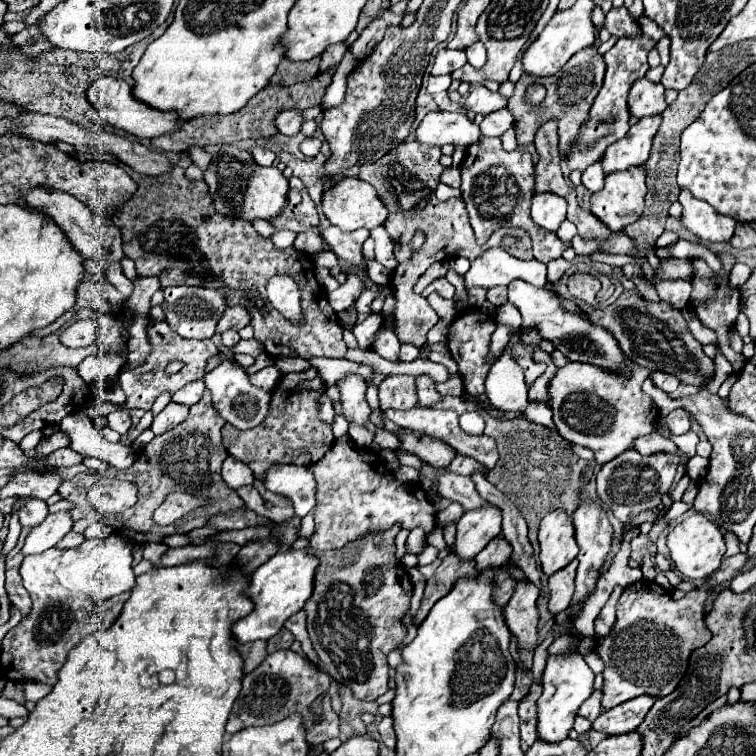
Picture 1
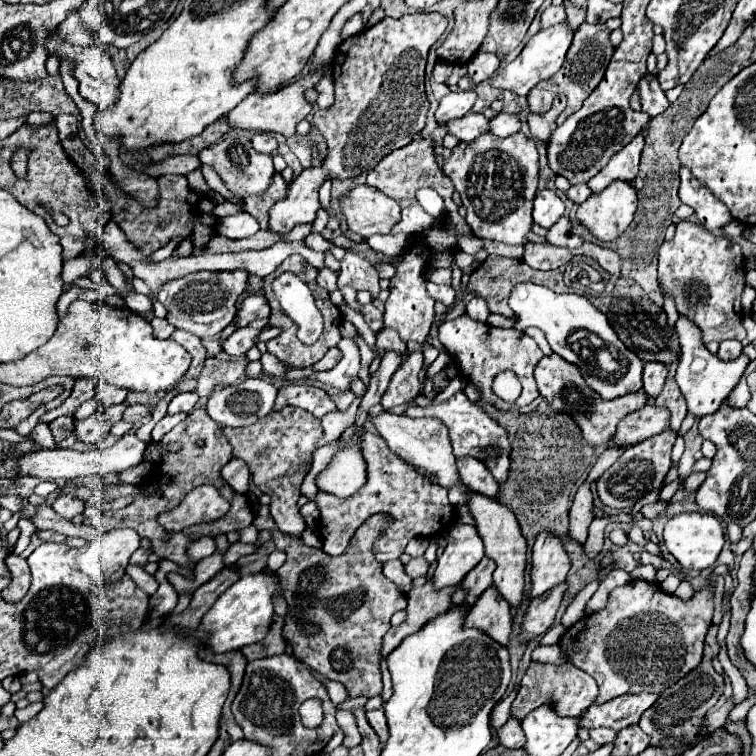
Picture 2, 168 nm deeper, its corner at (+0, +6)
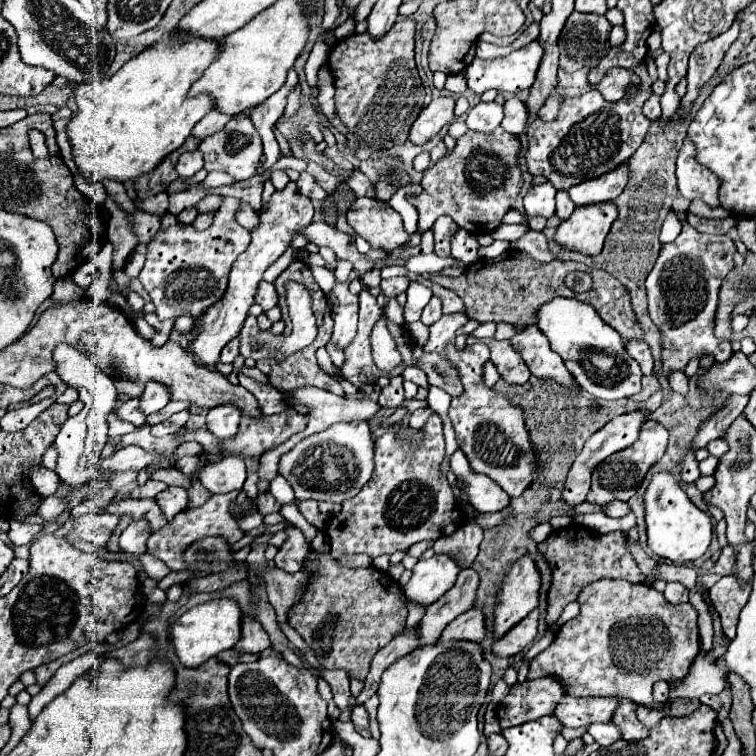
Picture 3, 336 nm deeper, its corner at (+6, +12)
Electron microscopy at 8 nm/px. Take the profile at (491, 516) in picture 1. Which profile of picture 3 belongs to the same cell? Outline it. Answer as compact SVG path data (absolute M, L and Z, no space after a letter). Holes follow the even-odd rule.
M434 556L430 560L418 560L408 584L400 586L400 592L406 602L430 606L452 588L458 572L460 566L450 556Z

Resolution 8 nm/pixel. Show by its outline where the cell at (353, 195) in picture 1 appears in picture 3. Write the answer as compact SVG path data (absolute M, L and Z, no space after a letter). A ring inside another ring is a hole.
M358 198L348 210L348 224L362 236L374 250L392 254L410 242L410 234L402 226L402 218L388 204Z

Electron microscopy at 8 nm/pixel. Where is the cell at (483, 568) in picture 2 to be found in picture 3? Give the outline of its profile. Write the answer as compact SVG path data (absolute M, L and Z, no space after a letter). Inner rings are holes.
M466 568L458 574L456 584L446 592L436 604L428 606L424 618L418 624L418 636L420 644L418 646L430 646L434 644L442 630L462 612L470 610L476 598L476 588L478 588L478 576L472 568Z

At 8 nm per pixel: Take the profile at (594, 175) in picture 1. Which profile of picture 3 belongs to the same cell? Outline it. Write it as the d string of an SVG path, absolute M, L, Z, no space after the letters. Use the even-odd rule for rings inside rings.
M558 192L556 194L556 216L564 222L564 220L570 218L572 212L574 212L574 204L572 204L572 200L568 200L568 194Z

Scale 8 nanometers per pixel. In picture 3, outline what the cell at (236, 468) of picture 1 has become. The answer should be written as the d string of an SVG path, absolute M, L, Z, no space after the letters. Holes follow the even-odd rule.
M184 456L178 466L188 476L196 474L200 484L210 494L228 494L234 490L242 490L246 480L246 466L236 456L226 456L224 460L206 466L200 466L198 456Z

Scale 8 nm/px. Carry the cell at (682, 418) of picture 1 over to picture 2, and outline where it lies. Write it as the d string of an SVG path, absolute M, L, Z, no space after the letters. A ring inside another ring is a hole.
M646 404L644 408L628 414L618 424L618 434L614 436L614 446L632 446L650 436L662 434L670 428L670 410L656 404Z

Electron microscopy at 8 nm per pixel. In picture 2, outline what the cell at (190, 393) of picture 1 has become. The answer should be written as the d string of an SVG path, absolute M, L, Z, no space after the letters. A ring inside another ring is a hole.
M178 392L172 402L168 404L168 412L176 414L176 412L192 412L194 406L198 402L198 392Z

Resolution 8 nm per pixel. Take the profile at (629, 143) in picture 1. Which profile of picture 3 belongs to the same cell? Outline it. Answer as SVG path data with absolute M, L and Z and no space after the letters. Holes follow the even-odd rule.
M628 166L618 168L616 172L608 172L608 176L600 176L596 180L588 180L568 190L570 200L576 206L590 206L600 202L614 202L628 182Z

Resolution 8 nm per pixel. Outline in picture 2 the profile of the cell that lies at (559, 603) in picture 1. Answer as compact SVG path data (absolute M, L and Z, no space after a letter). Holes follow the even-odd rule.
M560 582L558 586L550 588L548 592L544 592L542 596L536 596L532 602L530 602L530 608L528 608L528 614L524 616L524 634L522 634L522 640L528 642L540 634L544 634L552 622L554 622L554 616L560 608L560 602L568 590L570 582Z

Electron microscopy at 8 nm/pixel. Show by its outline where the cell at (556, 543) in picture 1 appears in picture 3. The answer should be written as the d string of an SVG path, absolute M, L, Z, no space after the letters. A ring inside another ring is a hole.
M532 556L520 558L506 574L496 594L494 638L502 638L510 628L524 620L538 606L540 574Z

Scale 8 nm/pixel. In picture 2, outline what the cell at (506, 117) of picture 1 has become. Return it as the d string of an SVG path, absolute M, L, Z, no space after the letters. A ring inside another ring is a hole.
M500 112L494 118L490 118L490 132L496 136L510 136L520 130L520 122L516 114Z

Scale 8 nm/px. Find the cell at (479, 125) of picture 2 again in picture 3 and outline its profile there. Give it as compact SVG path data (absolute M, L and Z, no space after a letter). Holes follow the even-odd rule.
M480 102L478 106L474 106L466 118L466 124L470 130L476 130L476 132L492 132L496 126L500 126L504 118L504 106L498 104L498 102Z

